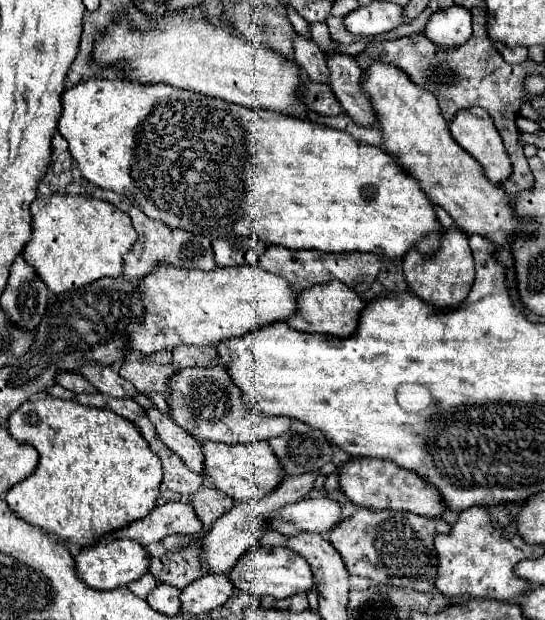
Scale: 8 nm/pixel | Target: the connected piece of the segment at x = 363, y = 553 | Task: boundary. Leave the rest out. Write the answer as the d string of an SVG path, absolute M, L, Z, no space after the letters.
M356 509L350 519L338 523L330 531L330 543L346 561L350 575L366 577L374 583L410 587L420 593L434 593L434 577L438 573L434 537L436 533L450 533L450 529L452 527L444 519L428 519L406 511Z

